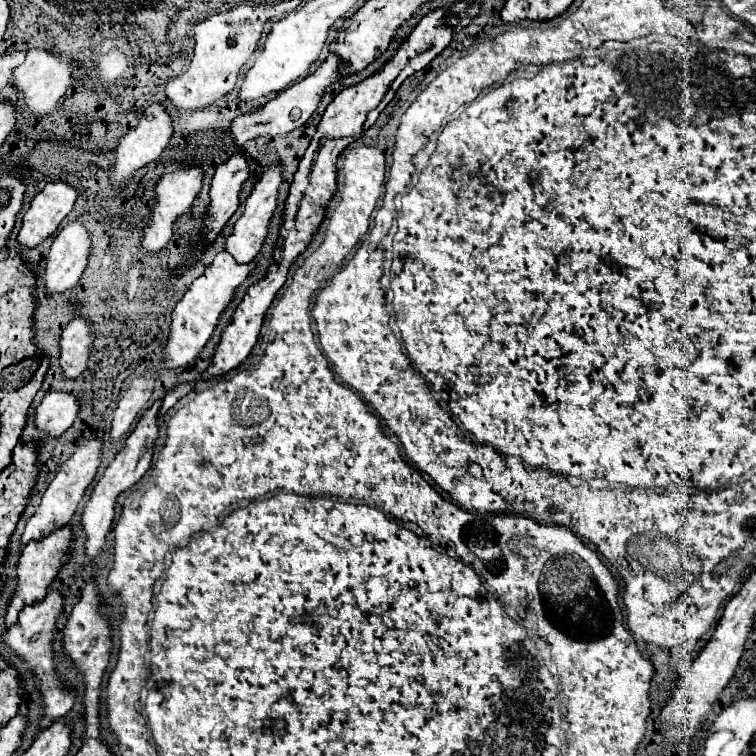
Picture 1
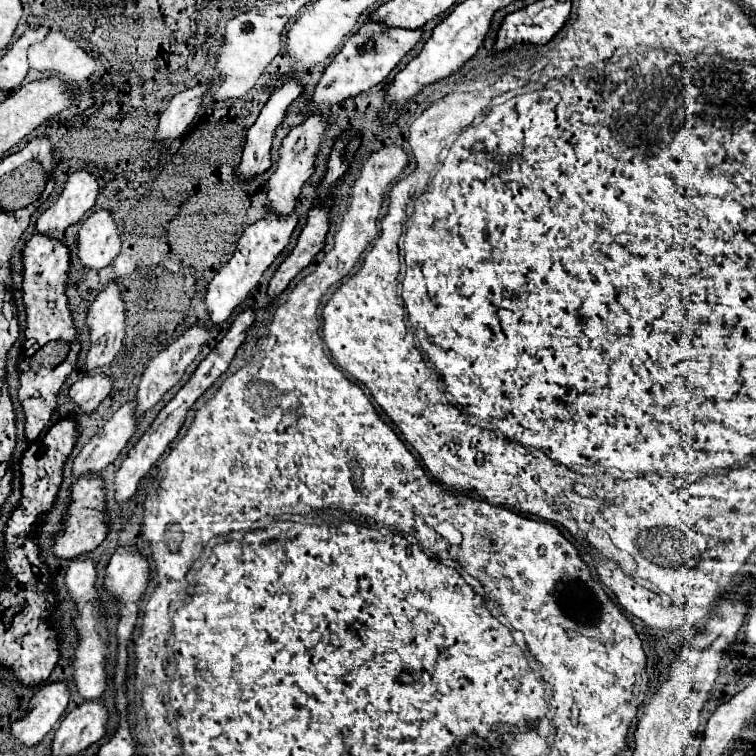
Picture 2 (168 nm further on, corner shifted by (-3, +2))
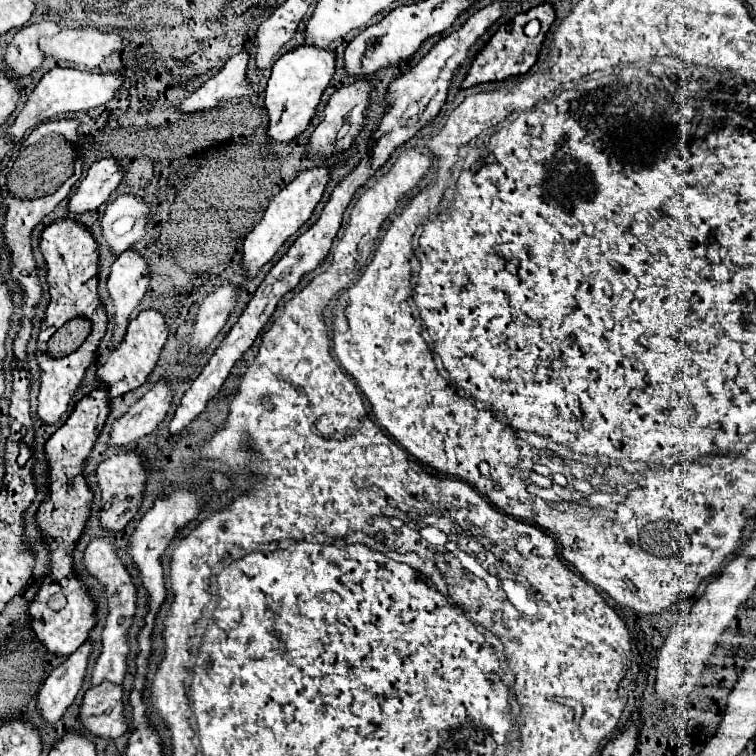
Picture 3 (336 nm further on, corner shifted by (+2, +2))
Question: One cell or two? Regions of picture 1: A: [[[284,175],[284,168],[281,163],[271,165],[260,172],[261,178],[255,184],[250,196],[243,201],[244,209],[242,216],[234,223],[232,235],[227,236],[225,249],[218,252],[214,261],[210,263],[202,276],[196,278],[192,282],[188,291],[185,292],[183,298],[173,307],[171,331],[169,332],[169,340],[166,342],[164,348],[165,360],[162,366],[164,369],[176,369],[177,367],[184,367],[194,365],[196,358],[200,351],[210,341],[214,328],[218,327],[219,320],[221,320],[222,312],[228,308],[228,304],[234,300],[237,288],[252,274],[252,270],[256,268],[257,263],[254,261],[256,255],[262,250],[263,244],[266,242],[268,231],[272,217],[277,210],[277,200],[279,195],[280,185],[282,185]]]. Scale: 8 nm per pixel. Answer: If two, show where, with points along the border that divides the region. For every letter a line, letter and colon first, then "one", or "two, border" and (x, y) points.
A: two, border (225, 248), (240, 263), (246, 263), (249, 260), (253, 261)

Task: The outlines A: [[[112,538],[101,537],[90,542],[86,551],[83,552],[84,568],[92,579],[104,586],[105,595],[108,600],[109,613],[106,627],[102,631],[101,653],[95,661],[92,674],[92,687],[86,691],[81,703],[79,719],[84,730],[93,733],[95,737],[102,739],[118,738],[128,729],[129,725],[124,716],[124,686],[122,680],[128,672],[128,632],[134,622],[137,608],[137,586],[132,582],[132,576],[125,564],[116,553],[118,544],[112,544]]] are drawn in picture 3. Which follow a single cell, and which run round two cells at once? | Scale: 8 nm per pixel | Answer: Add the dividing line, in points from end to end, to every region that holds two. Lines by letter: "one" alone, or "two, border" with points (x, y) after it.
A: two, border (121, 684), (104, 680), (92, 687)

